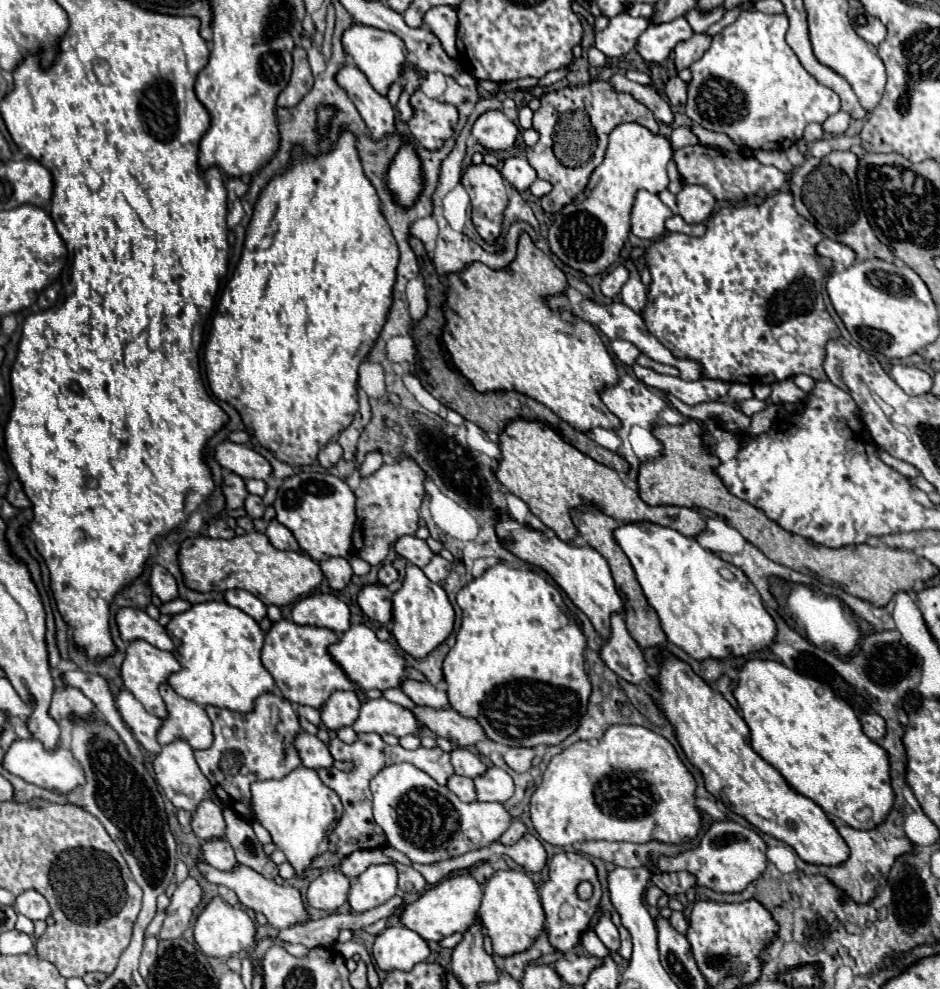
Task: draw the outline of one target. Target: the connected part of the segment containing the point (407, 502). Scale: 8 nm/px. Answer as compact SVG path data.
M412 457L384 463L376 473L362 477L360 485L354 491L357 518L352 538L353 552L358 557L368 561L370 565L380 565L396 539L416 533L418 511L426 495L426 479L428 475Z

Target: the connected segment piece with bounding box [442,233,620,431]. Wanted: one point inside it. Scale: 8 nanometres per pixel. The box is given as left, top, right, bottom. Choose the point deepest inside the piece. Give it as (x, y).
(501, 334)

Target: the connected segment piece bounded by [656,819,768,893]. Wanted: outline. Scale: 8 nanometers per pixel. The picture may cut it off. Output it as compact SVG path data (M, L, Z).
M714 821L704 833L700 845L694 851L684 851L678 857L662 857L656 865L658 871L690 871L696 875L696 883L720 893L740 893L752 881L756 881L766 869L766 843L748 827L734 821Z

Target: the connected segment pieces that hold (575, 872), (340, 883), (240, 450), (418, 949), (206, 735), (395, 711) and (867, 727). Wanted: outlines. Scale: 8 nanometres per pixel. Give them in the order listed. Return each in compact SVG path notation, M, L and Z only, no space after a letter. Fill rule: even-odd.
M558 853L552 857L552 861L548 863L548 875L550 879L540 887L540 899L542 899L542 907L546 913L546 927L548 927L548 939L550 943L560 951L566 953L568 949L572 949L574 945L580 943L582 933L590 927L590 919L596 913L596 905L600 901L600 883L596 877L596 869L594 865L578 855L578 853ZM582 881L590 881L594 887L594 893L590 899L580 899L576 893L576 887Z
M332 869L322 873L310 883L306 899L316 909L336 911L346 903L348 891L350 891L350 879L342 871Z
M224 441L216 447L216 461L224 467L240 475L242 479L268 479L272 473L272 465L254 449Z
M404 925L384 929L384 933L380 933L374 941L374 959L384 971L410 971L416 963L426 961L428 955L428 943L416 931Z
M162 685L160 693L168 709L168 719L164 719L158 731L158 743L168 745L176 739L184 739L192 749L208 749L214 735L206 709L190 699L180 697L170 685Z
M368 699L366 703L362 703L360 715L352 725L352 729L356 733L376 731L380 735L390 733L396 737L404 737L404 735L418 735L422 723L410 709L402 705L396 705L388 699Z
M866 713L860 717L862 721L862 729L864 733L870 737L870 739L882 739L886 735L886 725L884 725L884 719L876 713Z

